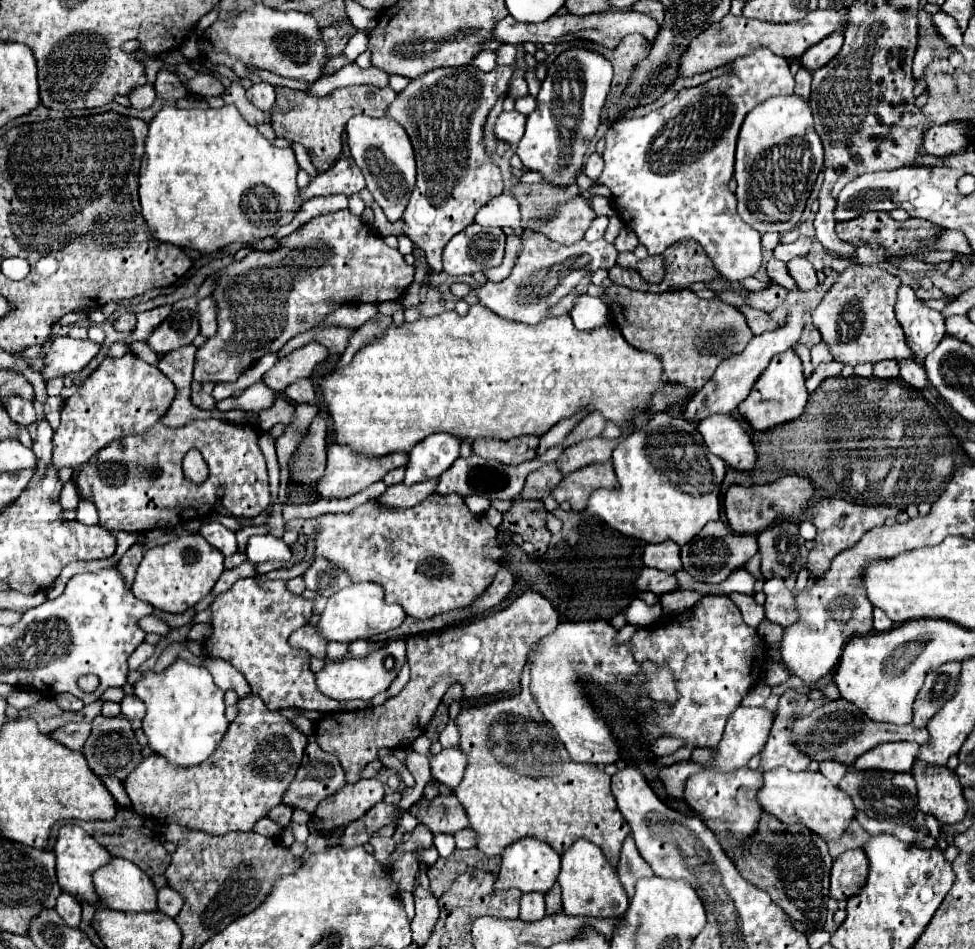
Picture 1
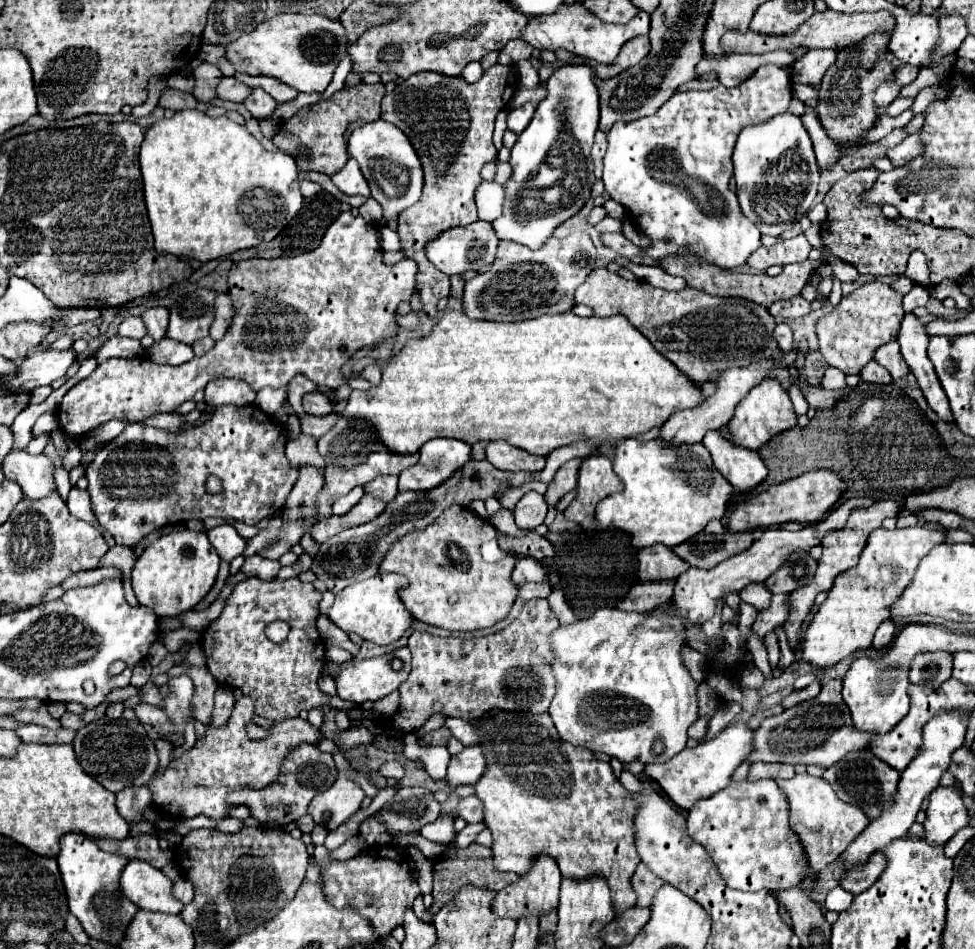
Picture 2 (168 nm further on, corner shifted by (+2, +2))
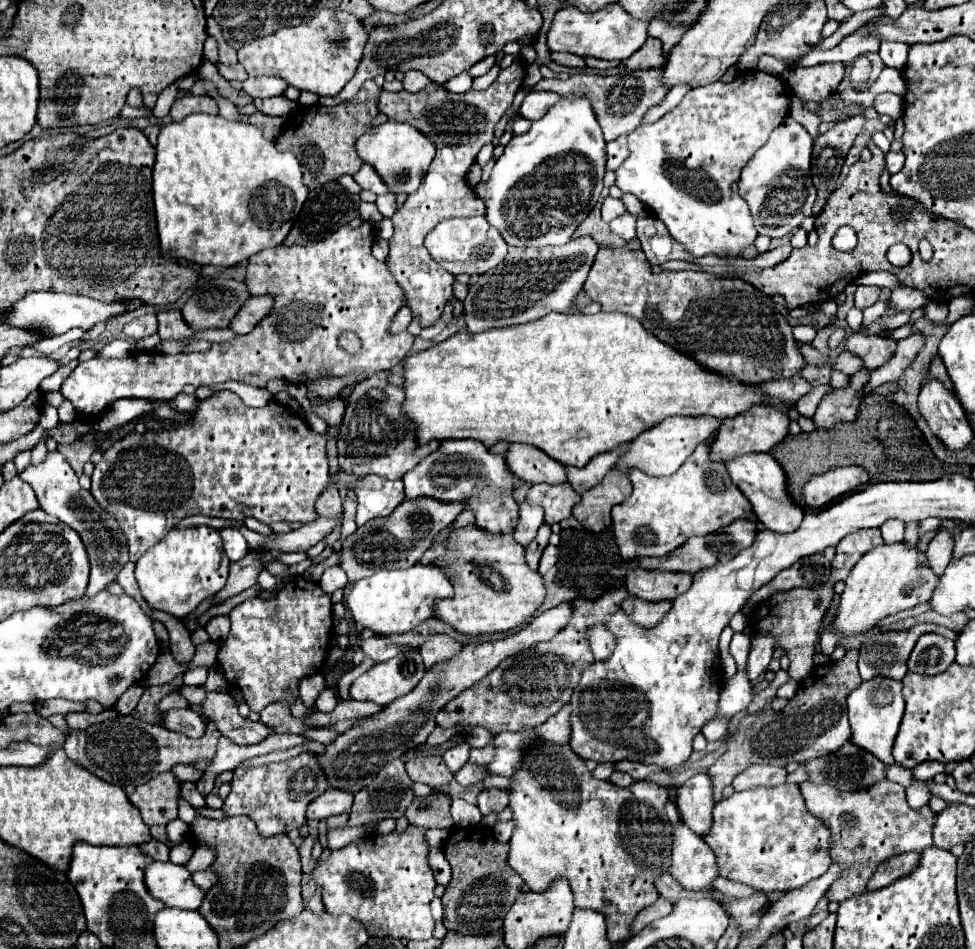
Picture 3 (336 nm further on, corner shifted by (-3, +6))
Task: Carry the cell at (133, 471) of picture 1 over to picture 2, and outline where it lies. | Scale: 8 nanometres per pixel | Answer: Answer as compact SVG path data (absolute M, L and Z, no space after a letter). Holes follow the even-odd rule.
M223 405L209 421L187 427L183 433L169 433L147 425L129 425L119 437L95 453L95 459L85 471L91 509L99 525L103 525L115 543L123 547L135 547L143 537L169 523L185 523L191 519L231 517L245 525L259 525L261 519L273 517L283 509L283 503L299 477L299 467L291 467L285 457L287 441L287 431L283 433L283 427L257 405ZM209 475L223 481L223 489L215 495L207 493L205 487Z

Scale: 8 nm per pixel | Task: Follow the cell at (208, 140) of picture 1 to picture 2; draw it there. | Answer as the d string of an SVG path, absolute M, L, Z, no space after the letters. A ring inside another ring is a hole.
M183 109L171 119L159 119L145 135L139 161L155 251L159 255L171 253L201 263L227 257L239 249L275 239L301 209L303 197L295 159L281 151L267 151L245 125L237 125L225 115L209 117L197 109Z

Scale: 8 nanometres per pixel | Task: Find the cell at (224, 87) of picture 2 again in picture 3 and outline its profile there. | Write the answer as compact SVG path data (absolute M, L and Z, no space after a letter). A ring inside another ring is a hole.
M248 77L242 83L242 91L246 91L250 97L274 97L282 95L282 91L288 85L278 77Z

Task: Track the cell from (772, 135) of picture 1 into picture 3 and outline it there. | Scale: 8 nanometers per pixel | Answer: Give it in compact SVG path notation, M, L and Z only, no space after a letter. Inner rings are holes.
M786 117L784 123L772 131L768 143L764 143L742 169L738 193L750 205L754 227L760 235L784 237L800 227L806 215L812 215L812 205L816 201L816 187L810 173L812 143L814 139L810 133L796 119Z

